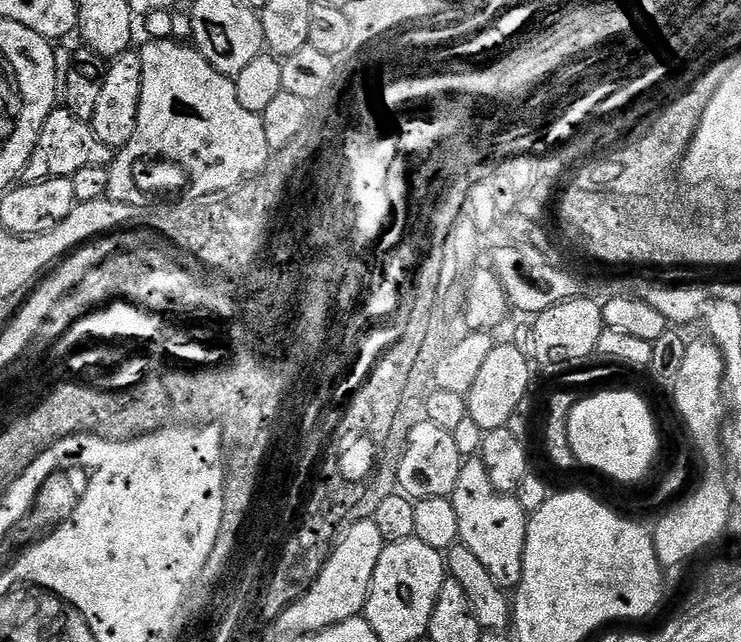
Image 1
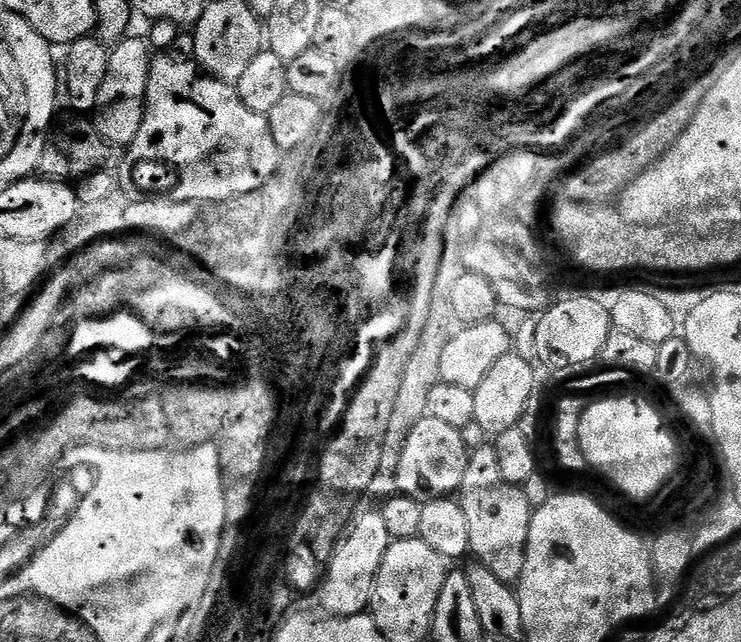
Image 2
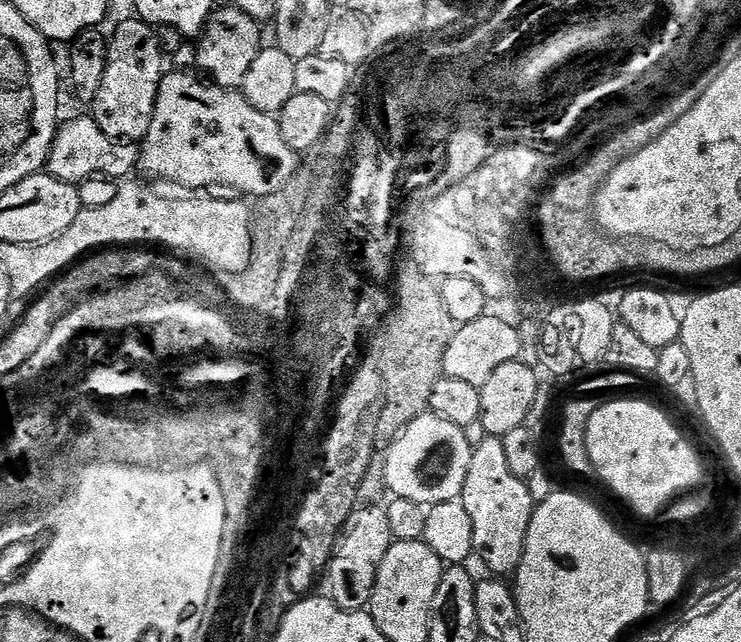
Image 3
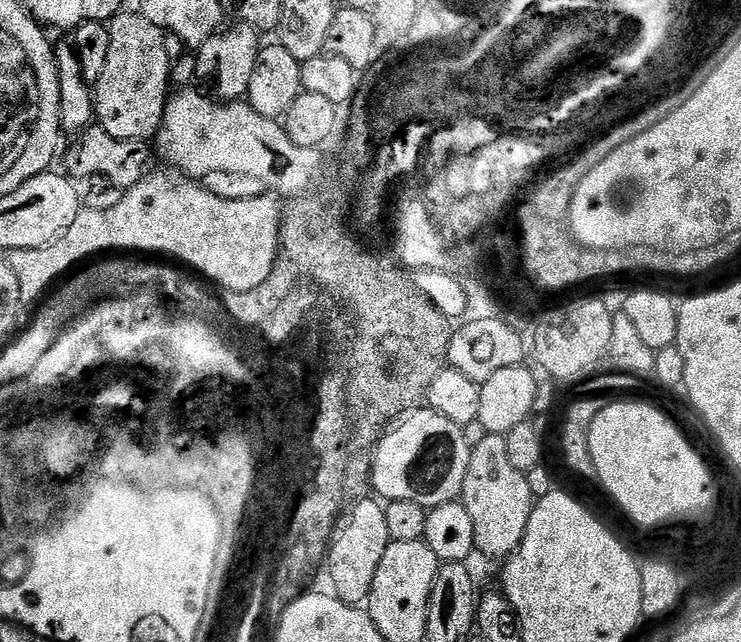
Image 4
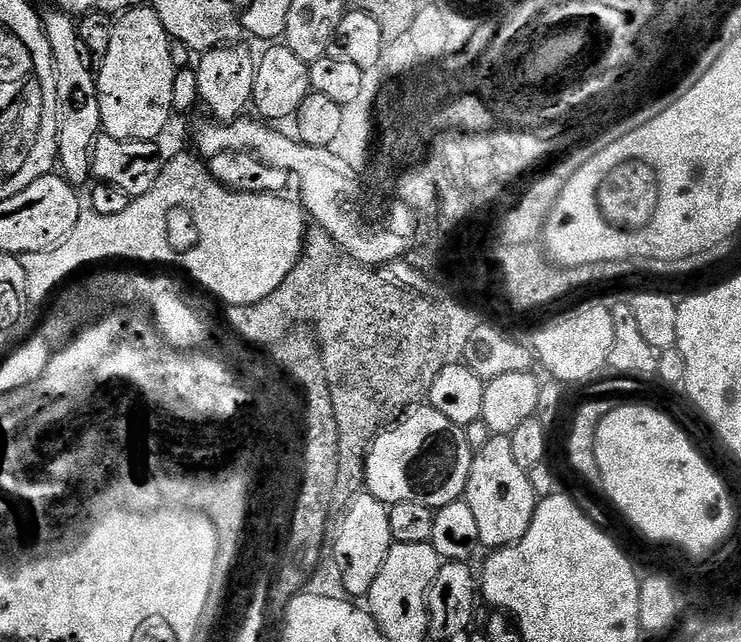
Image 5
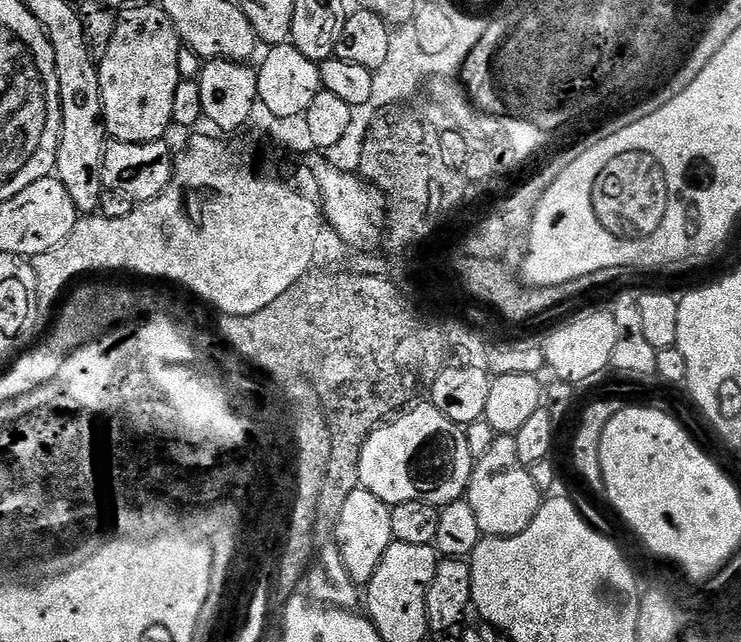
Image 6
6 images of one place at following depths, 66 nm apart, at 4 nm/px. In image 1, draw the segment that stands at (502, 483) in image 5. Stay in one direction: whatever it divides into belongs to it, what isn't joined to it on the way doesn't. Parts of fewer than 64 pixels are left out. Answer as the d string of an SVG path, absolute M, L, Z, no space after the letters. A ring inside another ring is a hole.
M469 456L461 463L450 499L458 513L459 543L465 544L480 559L498 586L514 590L522 578L529 513L522 510L515 495L494 490L494 482L490 482L490 474L479 456Z

